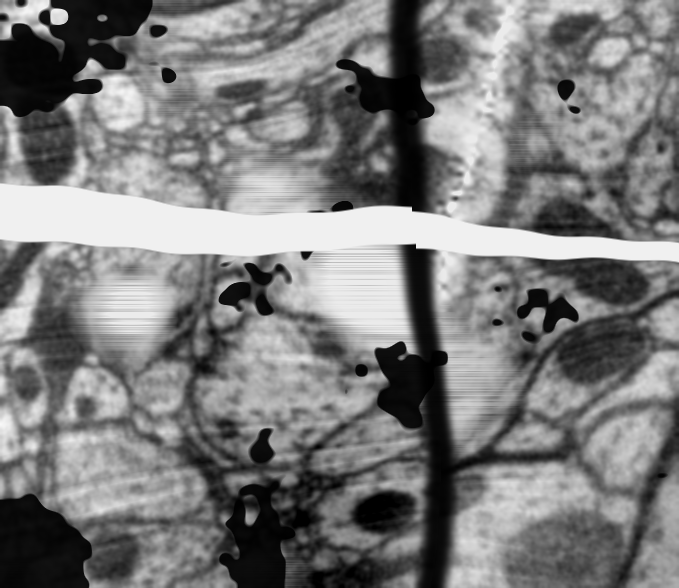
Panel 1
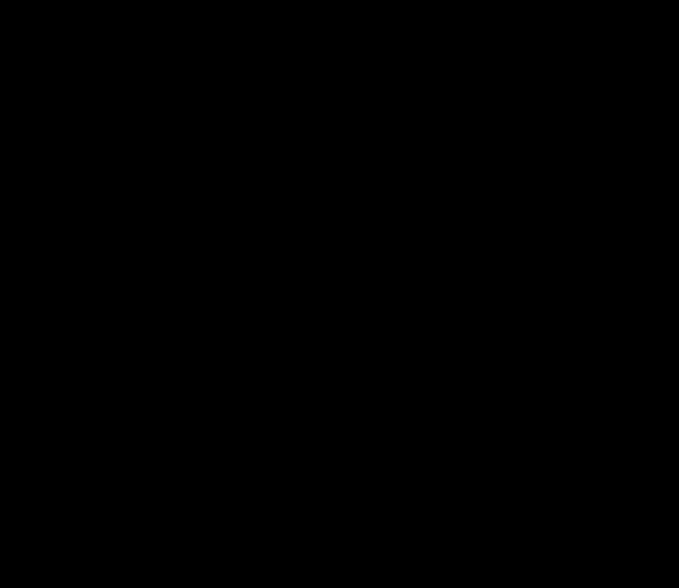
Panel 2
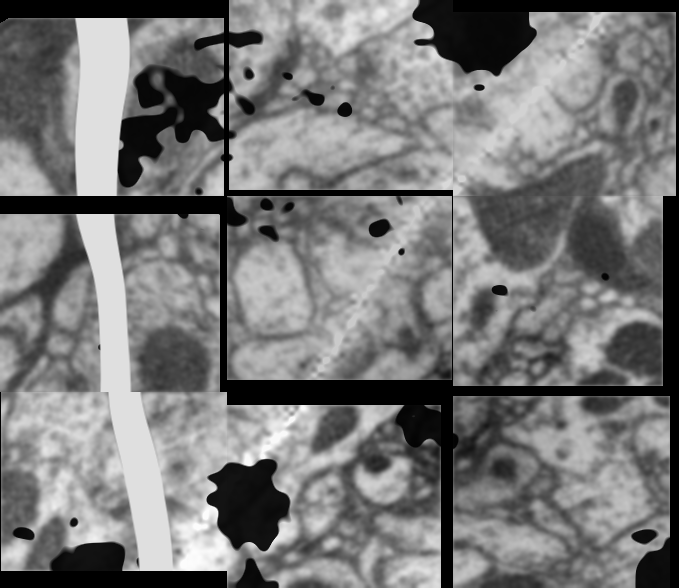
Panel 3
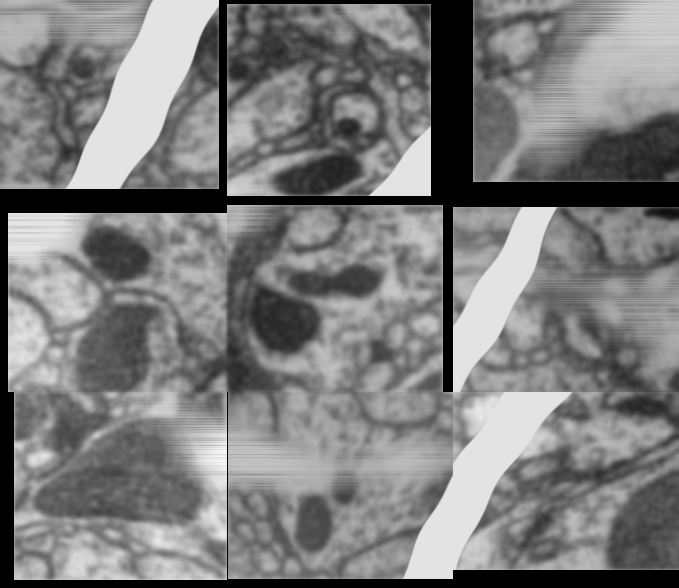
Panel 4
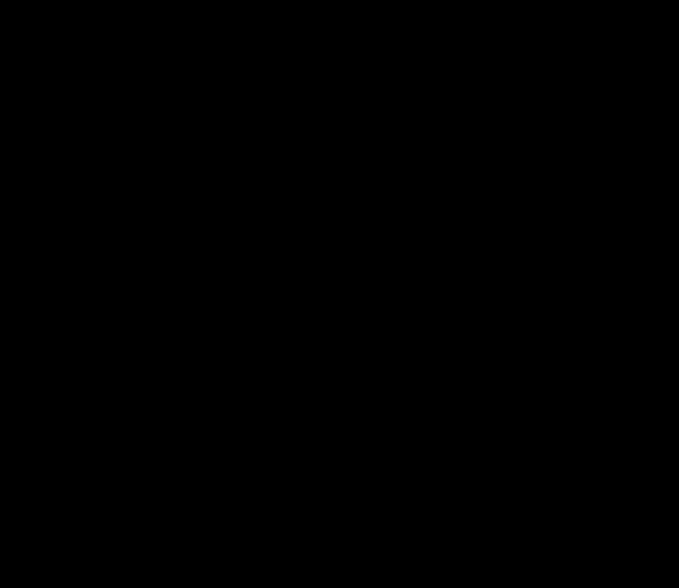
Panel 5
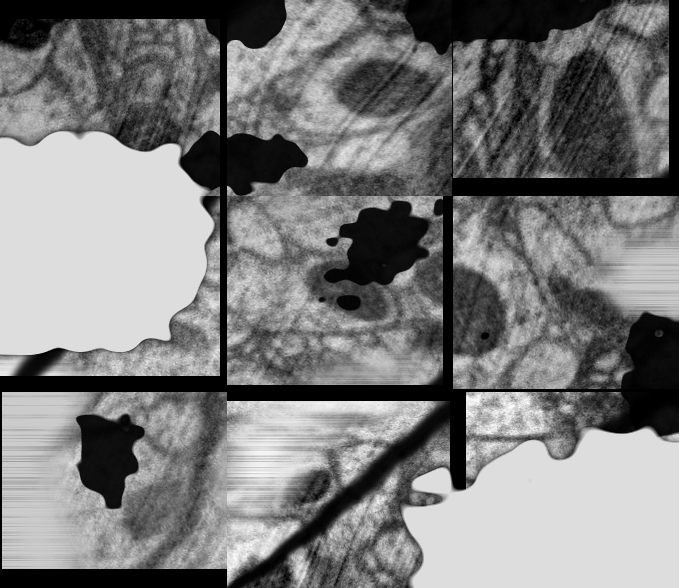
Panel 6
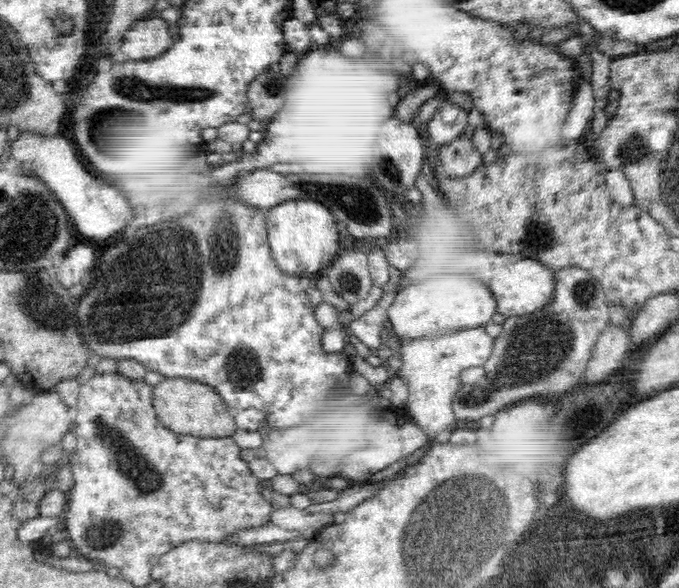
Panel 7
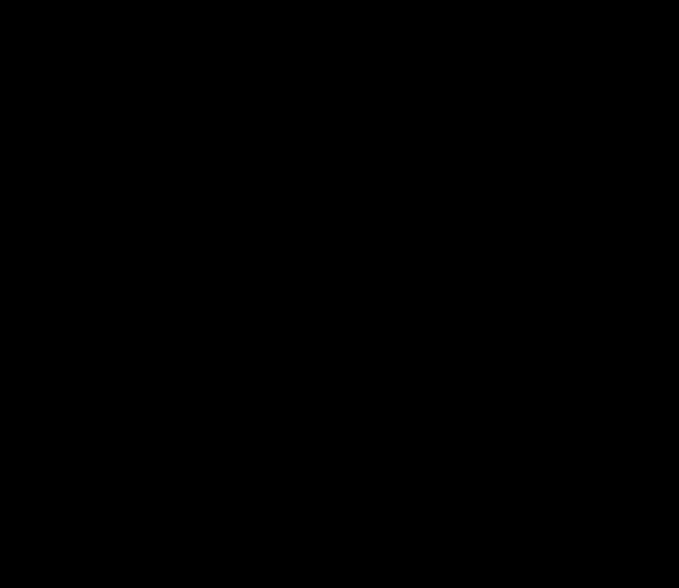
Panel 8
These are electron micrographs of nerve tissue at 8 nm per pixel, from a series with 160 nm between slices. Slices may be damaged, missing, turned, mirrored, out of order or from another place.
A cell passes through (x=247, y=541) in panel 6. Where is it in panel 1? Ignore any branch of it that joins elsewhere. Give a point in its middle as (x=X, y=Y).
(x=431, y=159)

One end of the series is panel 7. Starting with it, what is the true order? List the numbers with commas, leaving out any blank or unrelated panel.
7, 4, 3, 1, 6

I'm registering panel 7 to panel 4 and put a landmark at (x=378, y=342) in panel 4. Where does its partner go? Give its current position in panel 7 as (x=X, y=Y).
(x=188, y=145)

